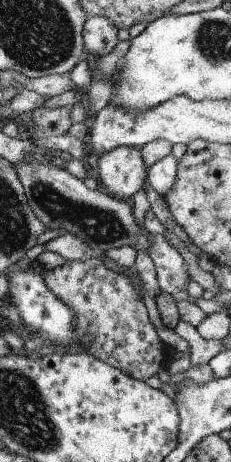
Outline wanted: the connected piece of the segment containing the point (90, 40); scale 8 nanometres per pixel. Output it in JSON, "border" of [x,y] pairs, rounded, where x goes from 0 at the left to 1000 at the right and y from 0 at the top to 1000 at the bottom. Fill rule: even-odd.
{"border":[[[450,35],[381,37],[364,61],[355,61],[355,117],[351,128],[372,126],[372,117],[468,117],[511,93],[511,61]]]}

